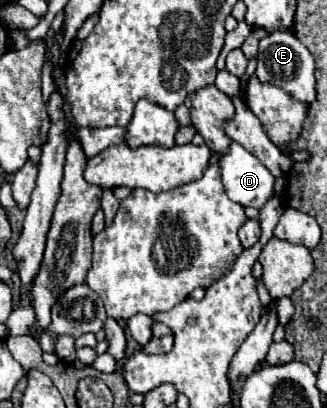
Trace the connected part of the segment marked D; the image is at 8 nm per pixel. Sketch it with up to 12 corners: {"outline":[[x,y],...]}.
{"outline":[[239,143],[219,161],[227,197],[261,209],[275,177]]}

